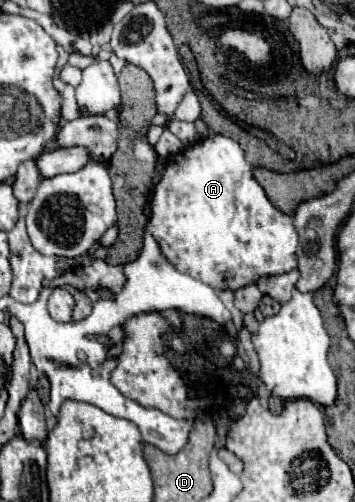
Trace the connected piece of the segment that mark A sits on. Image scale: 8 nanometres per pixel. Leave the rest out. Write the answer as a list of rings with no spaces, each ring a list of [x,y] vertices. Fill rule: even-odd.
[[[211,134],[171,156],[153,194],[147,230],[155,236],[165,258],[175,264],[179,272],[185,272],[213,288],[233,290],[257,282],[261,276],[289,272],[297,266],[297,232],[293,218],[279,212],[269,202],[251,170],[253,168],[247,164],[241,146],[221,134]]]

